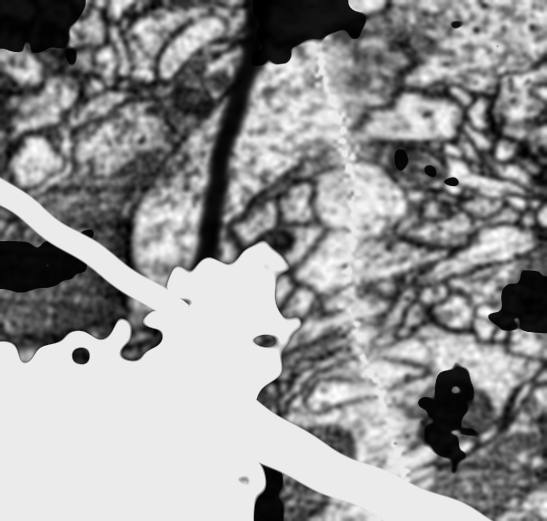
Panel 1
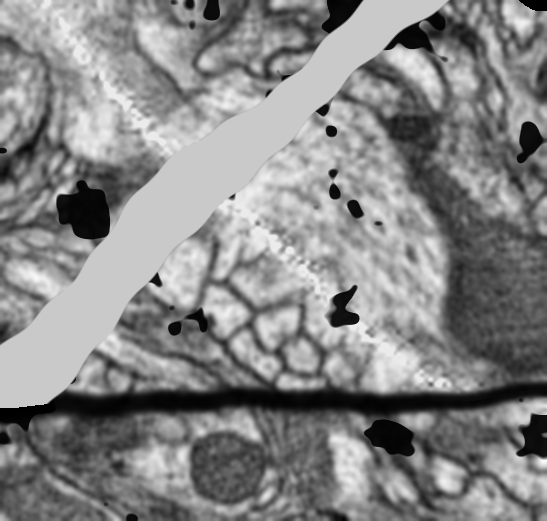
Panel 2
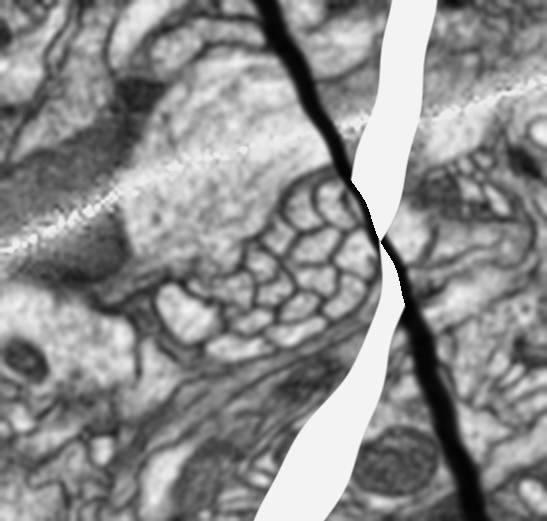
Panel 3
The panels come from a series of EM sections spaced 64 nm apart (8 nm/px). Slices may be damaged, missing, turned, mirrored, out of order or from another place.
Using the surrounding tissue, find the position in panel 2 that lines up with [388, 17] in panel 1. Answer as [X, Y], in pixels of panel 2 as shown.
[136, 48]

